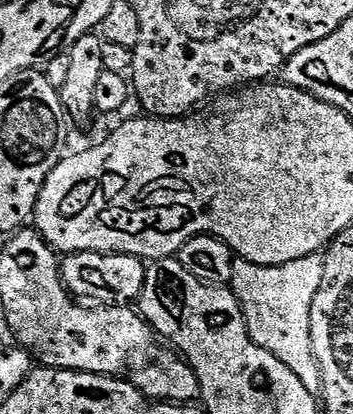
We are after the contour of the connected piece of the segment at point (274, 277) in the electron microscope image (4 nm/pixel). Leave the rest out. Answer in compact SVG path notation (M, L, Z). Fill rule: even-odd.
M322 255L297 258L293 262L285 262L281 266L261 266L250 264L248 260L236 259L229 287L243 306L243 317L247 320L247 329L255 342L262 348L281 358L299 378L310 392L318 393L323 386L323 371L319 368L319 359L315 356L315 347L311 341L311 318L316 307L315 295L320 295L324 279L329 271L323 265Z

